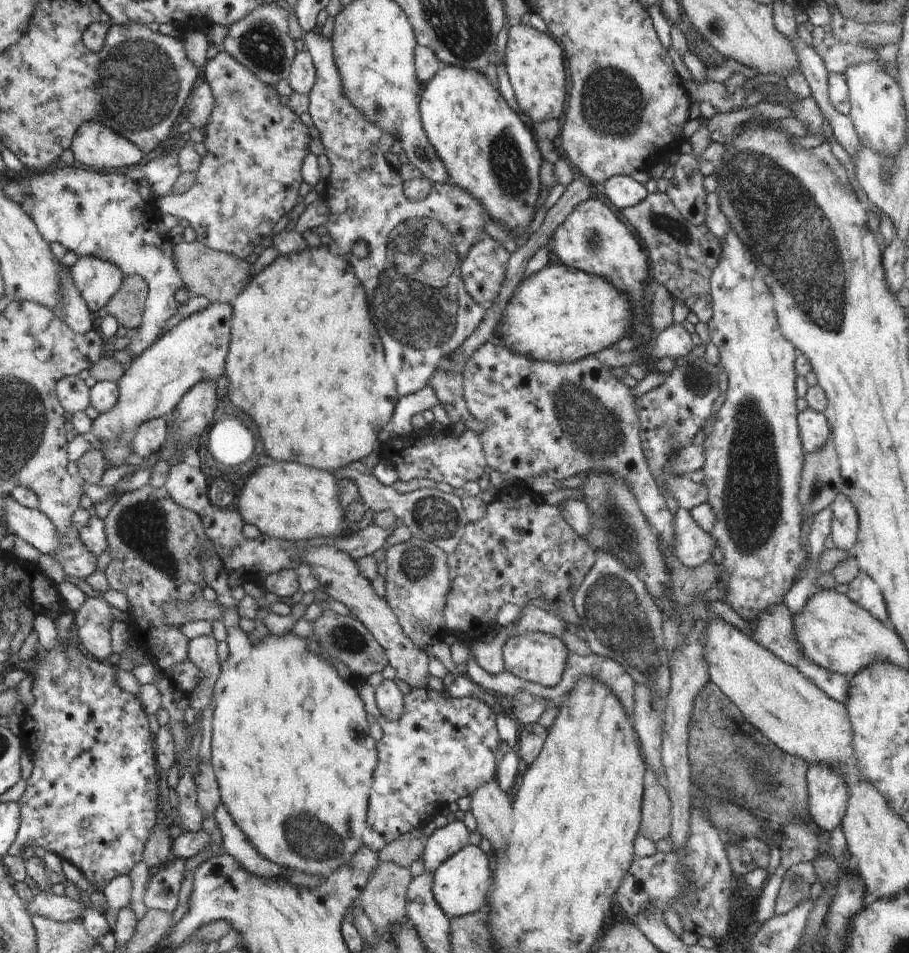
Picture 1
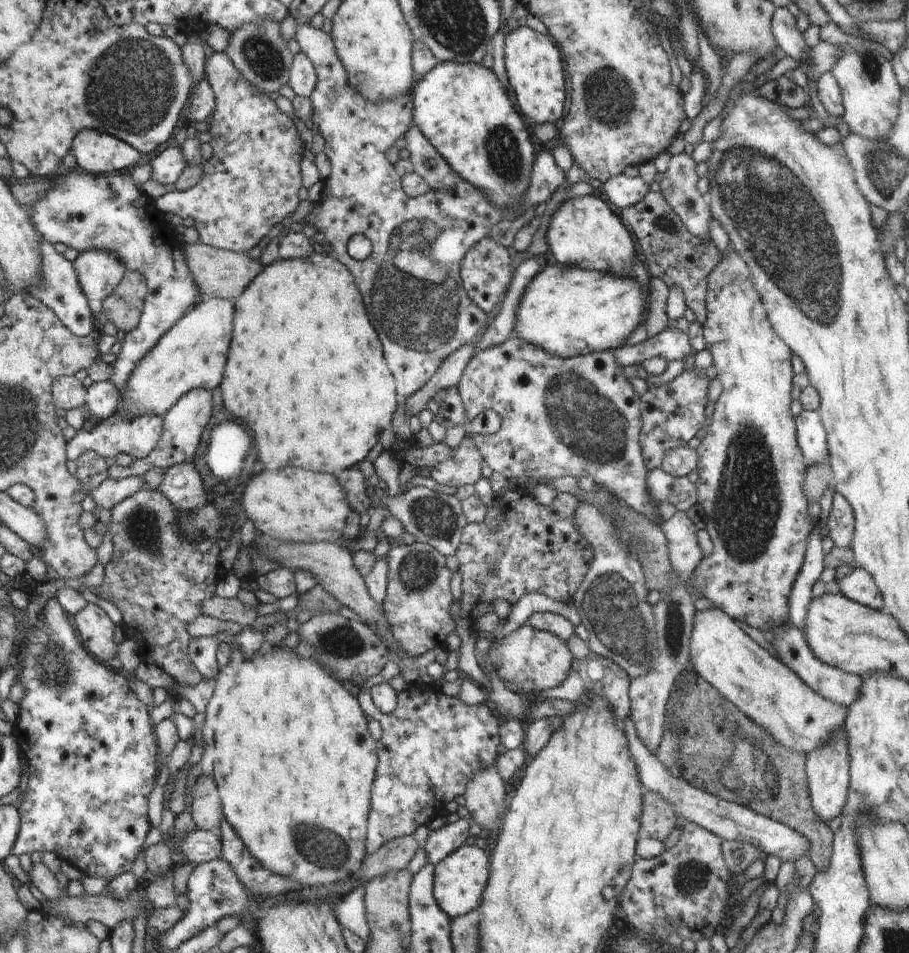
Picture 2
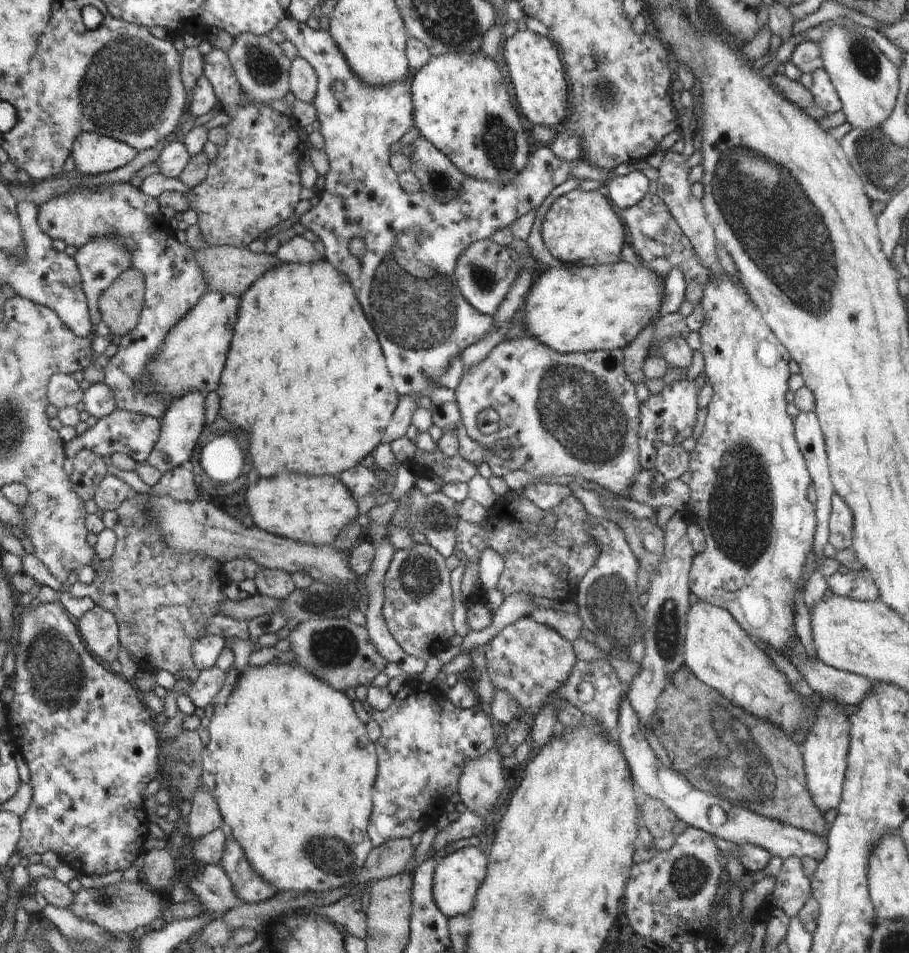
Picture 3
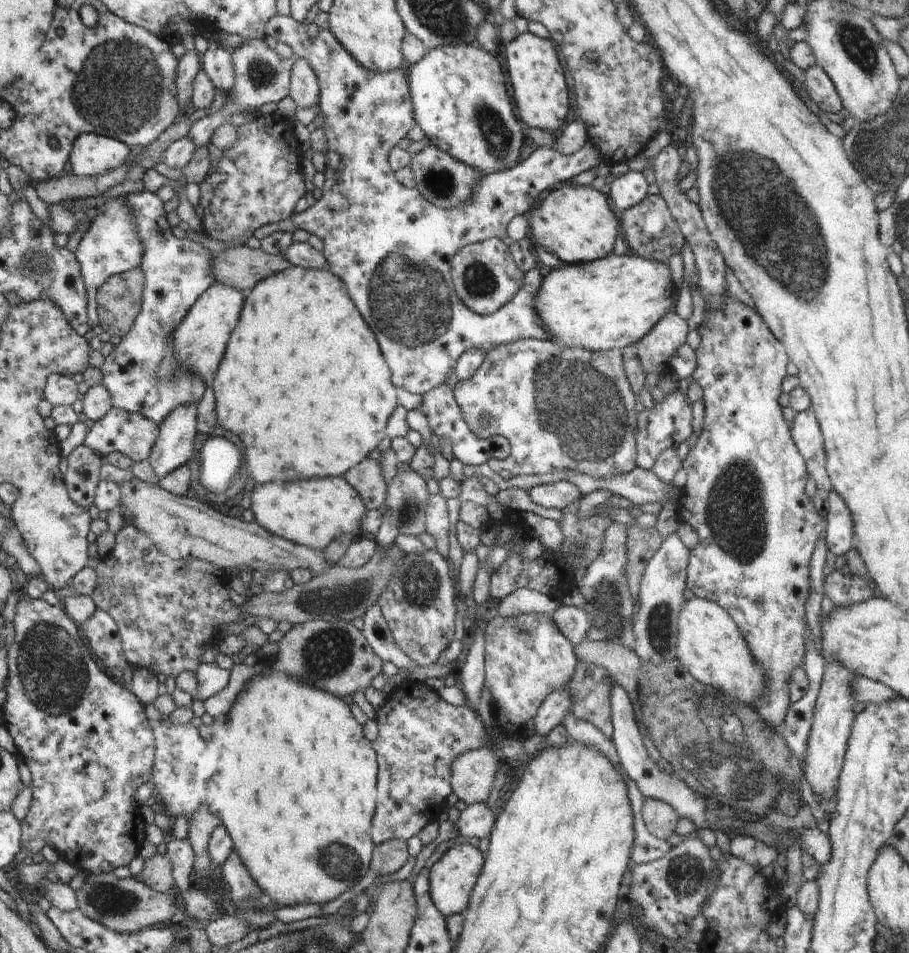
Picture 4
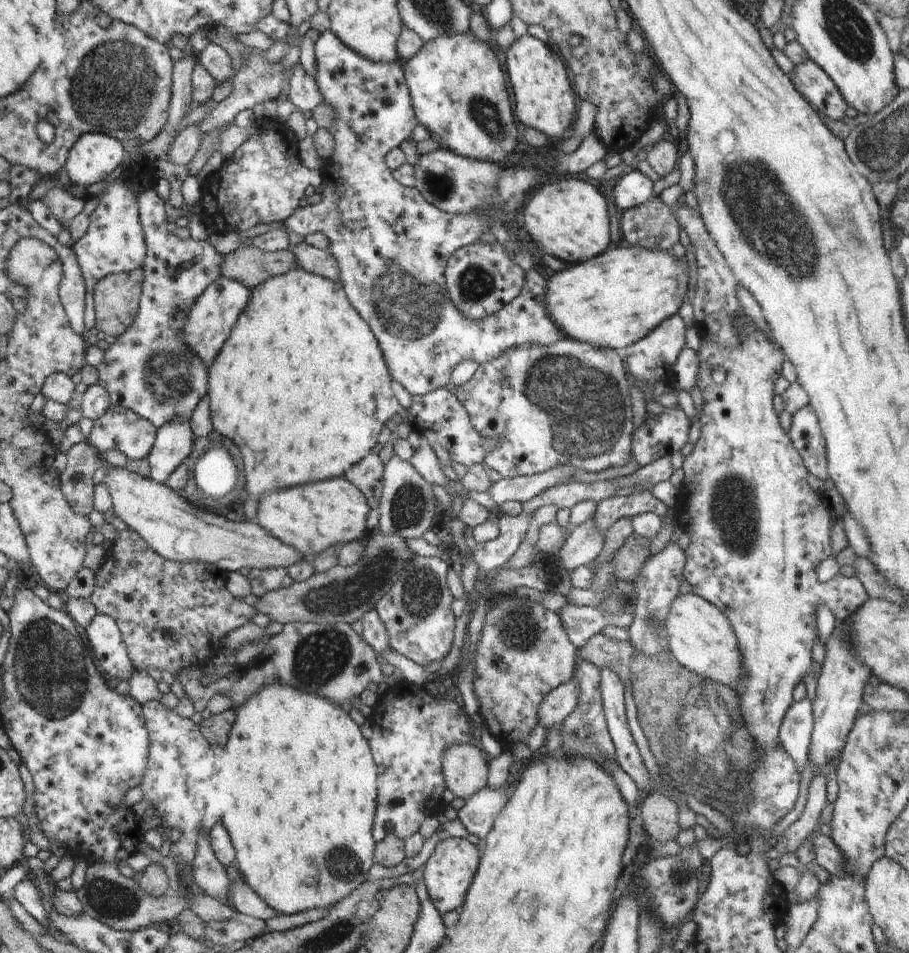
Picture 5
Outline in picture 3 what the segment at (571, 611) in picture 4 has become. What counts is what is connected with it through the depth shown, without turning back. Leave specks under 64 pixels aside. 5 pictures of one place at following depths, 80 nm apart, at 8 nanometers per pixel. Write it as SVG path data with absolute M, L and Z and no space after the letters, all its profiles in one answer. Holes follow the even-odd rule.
M536 607L530 612L530 617L539 625L553 628L562 638L572 642L579 637L583 622L579 615L566 614L565 612L539 609Z

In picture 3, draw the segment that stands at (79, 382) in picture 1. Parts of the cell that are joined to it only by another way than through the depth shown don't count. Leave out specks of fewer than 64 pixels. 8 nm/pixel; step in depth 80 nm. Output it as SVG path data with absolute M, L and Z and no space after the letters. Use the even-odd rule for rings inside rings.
M55 374L49 378L46 389L49 402L58 409L75 407L78 402L83 401L79 382L71 375Z

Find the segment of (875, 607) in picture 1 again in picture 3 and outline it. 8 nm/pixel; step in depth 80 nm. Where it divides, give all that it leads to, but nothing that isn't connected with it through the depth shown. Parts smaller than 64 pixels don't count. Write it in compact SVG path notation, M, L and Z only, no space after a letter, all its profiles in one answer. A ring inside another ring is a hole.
M866 569L835 573L828 579L828 586L834 595L851 598L857 601L874 602L879 600L879 588Z

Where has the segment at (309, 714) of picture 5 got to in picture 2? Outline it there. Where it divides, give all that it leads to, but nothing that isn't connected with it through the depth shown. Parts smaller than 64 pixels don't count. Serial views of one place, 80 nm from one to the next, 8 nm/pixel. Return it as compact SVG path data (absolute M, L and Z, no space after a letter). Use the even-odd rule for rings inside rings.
M283 645L264 646L263 649L254 653L251 658L238 663L237 673L230 678L229 691L222 689L217 692L208 706L216 708L214 718L210 720L210 726L214 730L214 782L219 790L219 799L223 806L223 816L234 828L235 833L241 838L246 848L260 865L274 874L291 878L304 888L338 882L354 876L360 869L367 855L366 835L367 818L371 812L371 793L374 791L374 782L377 778L377 742L370 736L367 725L367 716L362 710L357 697L348 691L342 682L337 681L323 666L314 659L300 657L295 648Z

